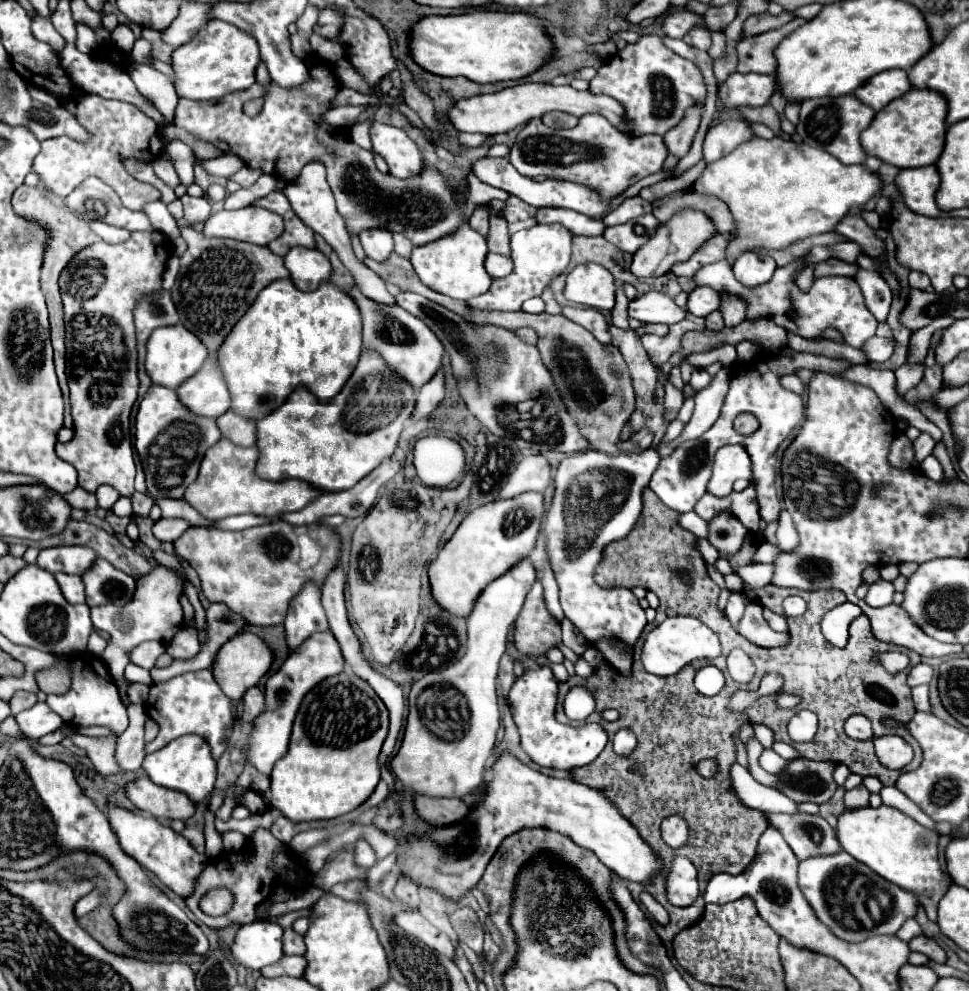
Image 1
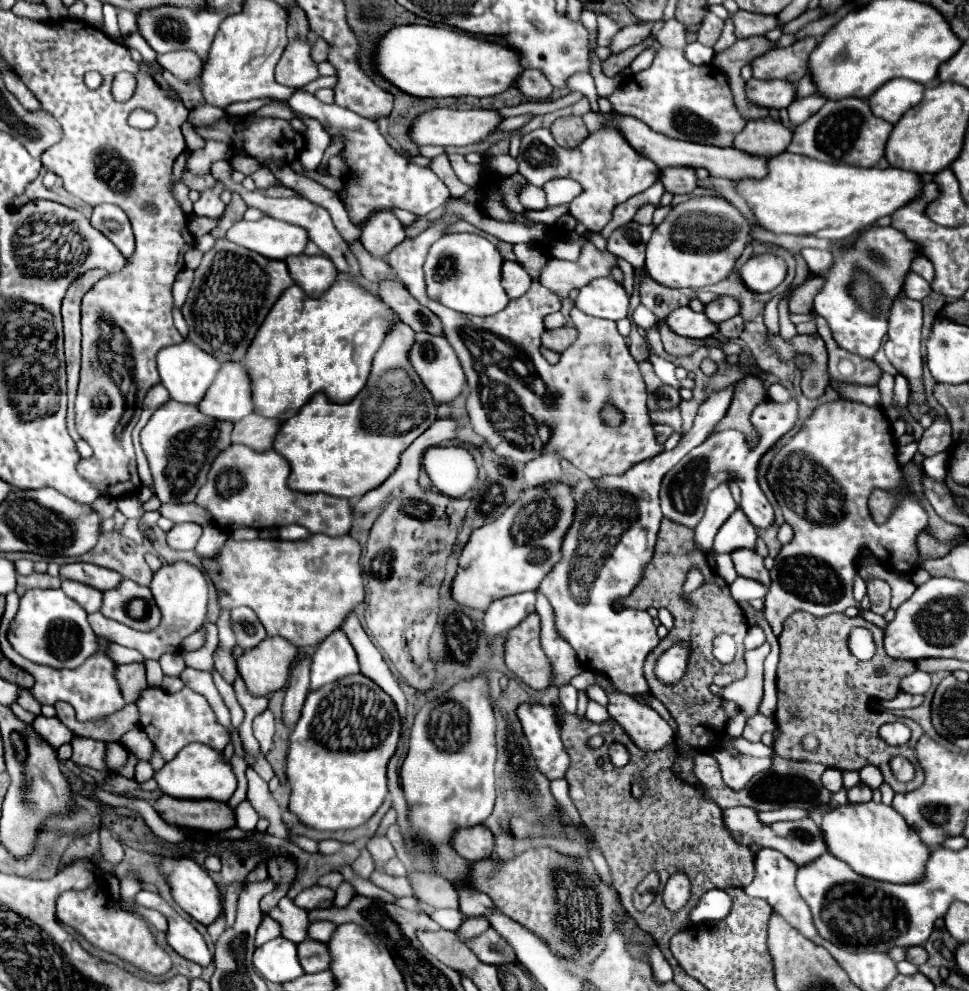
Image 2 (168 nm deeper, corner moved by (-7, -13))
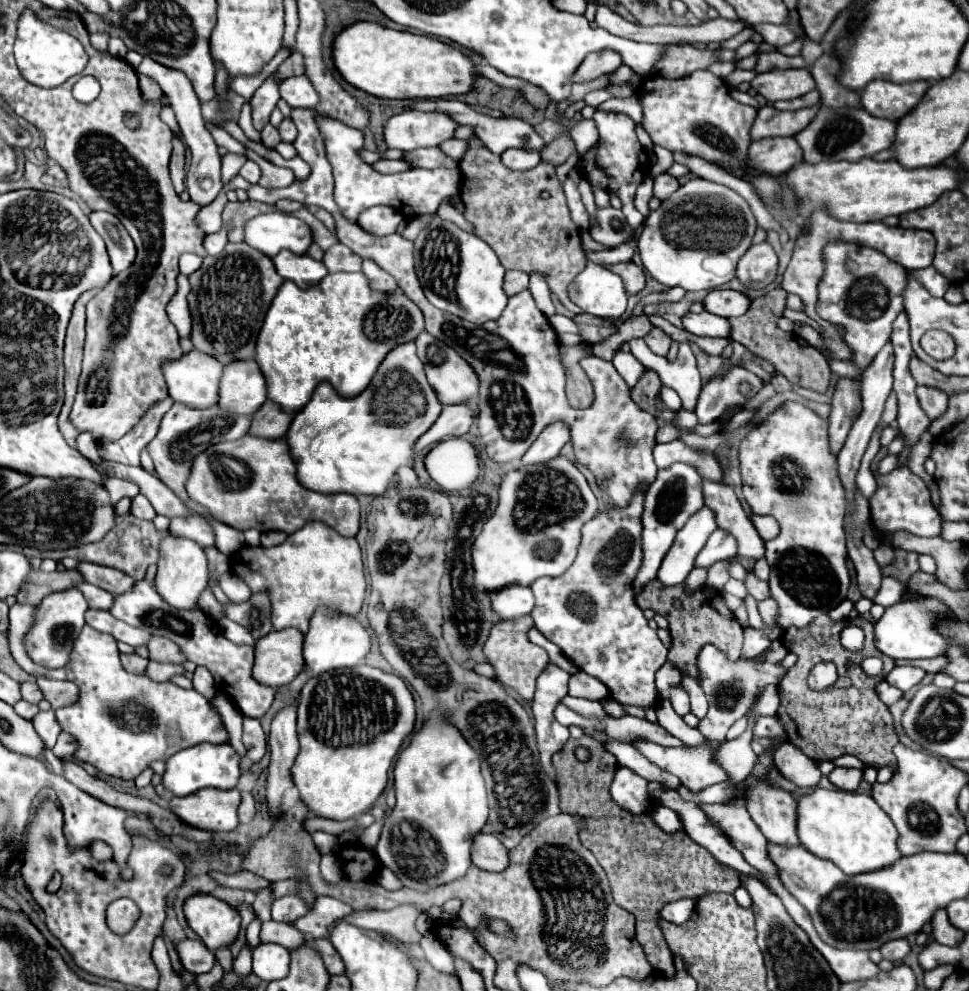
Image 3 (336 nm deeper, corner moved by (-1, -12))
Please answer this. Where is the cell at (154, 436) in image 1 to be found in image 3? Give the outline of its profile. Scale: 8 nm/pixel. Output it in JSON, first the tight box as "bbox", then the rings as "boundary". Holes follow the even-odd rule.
{"bbox":[148,403,250,499],"boundary":[[[174,403],[172,409],[162,417],[156,437],[148,443],[148,453],[156,465],[156,473],[180,499],[186,497],[186,481],[192,473],[194,459],[208,447],[224,441],[234,441],[246,435],[250,427],[250,415],[230,415],[218,407],[190,409],[182,403]]]}

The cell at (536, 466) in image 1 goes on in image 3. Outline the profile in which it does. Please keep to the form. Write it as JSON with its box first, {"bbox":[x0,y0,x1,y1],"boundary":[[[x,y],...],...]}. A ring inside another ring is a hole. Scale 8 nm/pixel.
{"bbox":[522,423,570,465],"boundary":[[[552,423],[548,425],[540,437],[532,443],[532,447],[522,457],[522,465],[536,465],[536,463],[548,463],[554,457],[560,455],[560,449],[570,441],[570,433],[566,423]]]}

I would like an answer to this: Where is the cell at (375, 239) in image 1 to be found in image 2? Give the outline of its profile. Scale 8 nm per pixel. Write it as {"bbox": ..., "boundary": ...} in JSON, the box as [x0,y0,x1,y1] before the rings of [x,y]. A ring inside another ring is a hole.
{"bbox":[360,210,406,258],"boundary":[[[380,210],[380,212],[376,212],[360,228],[360,242],[376,258],[384,258],[404,238],[406,238],[404,226],[394,216],[392,210]]]}

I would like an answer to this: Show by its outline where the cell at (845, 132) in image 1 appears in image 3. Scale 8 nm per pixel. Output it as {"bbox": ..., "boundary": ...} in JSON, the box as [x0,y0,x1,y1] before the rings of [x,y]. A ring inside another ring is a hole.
{"bbox":[794,105,896,163],"boundary":[[[820,105],[812,123],[794,135],[798,145],[804,151],[806,163],[822,163],[822,161],[860,161],[862,157],[872,157],[882,149],[890,149],[896,135],[896,123],[888,119],[878,119],[864,111],[862,107],[826,107]]]}

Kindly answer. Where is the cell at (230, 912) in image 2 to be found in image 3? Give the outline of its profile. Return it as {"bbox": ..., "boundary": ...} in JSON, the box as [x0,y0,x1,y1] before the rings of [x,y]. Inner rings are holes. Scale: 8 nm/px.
{"bbox":[215,947,233,973],"boundary":[[[221,947],[215,951],[215,956],[217,961],[222,966],[225,973],[228,973],[232,969],[233,956],[230,950],[230,947]]]}

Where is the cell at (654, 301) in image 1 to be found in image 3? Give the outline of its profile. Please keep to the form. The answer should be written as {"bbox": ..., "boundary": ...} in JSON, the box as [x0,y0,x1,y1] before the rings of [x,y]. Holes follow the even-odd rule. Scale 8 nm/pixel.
{"bbox":[682,311,730,337],"boundary":[[[702,311],[698,315],[686,313],[682,317],[682,323],[686,331],[700,335],[700,337],[728,337],[728,331],[730,331],[728,319],[712,315],[708,311]]]}

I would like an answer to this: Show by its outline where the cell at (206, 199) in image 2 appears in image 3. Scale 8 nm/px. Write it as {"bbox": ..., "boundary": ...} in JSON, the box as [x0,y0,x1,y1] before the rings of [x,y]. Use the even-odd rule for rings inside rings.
{"bbox":[138,57,222,205],"boundary":[[[144,57],[142,63],[138,65],[140,73],[156,79],[168,99],[168,105],[172,105],[174,113],[176,113],[176,119],[180,123],[180,129],[182,129],[182,137],[184,137],[184,143],[190,147],[192,151],[192,165],[190,165],[190,171],[188,171],[188,177],[186,177],[186,189],[190,193],[190,199],[196,203],[196,205],[208,205],[216,199],[216,195],[222,191],[222,181],[220,181],[220,155],[218,155],[218,147],[210,135],[210,131],[206,129],[206,121],[202,119],[200,115],[200,101],[196,97],[196,91],[190,83],[190,79],[178,71],[178,69],[170,69],[162,63],[156,63],[154,59],[148,59]]]}

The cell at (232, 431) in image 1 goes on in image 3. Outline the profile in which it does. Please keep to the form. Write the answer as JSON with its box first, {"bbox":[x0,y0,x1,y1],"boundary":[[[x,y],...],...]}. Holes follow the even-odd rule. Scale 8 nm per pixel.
{"bbox":[248,401,292,439],"boundary":[[[266,401],[254,415],[248,435],[260,439],[282,439],[292,423],[292,415],[276,407],[276,403]]]}

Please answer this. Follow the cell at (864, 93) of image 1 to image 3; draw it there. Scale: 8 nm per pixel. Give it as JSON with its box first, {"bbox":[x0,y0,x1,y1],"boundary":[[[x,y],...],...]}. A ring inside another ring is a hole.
{"bbox":[860,79,928,121],"boundary":[[[876,79],[874,83],[868,83],[860,91],[860,101],[870,115],[898,121],[902,115],[906,115],[918,105],[926,89],[928,89],[928,83],[922,83],[922,81],[898,85],[884,79]]]}

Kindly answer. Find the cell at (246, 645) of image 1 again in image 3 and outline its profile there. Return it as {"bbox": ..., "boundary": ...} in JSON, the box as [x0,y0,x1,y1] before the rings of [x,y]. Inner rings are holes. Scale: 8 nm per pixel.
{"bbox":[252,629,304,687],"boundary":[[[298,629],[270,631],[254,645],[252,675],[258,683],[280,687],[290,683],[304,667],[304,635]]]}

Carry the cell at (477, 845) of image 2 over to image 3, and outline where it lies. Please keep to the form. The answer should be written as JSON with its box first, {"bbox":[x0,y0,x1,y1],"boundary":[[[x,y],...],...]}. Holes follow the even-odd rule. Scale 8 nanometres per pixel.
{"bbox":[470,833,508,871],"boundary":[[[490,833],[474,835],[470,855],[472,855],[472,863],[478,869],[486,869],[486,871],[502,871],[508,863],[506,847],[502,847],[502,843]]]}

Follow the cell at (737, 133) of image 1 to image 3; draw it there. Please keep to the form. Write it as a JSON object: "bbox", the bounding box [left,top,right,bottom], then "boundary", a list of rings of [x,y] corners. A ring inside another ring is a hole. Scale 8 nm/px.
{"bbox":[750,105,818,141],"boundary":[[[772,105],[760,107],[758,115],[754,119],[754,125],[750,129],[750,139],[758,141],[758,139],[766,139],[766,137],[792,137],[798,131],[802,131],[802,127],[806,127],[806,123],[810,123],[810,119],[814,119],[818,107],[808,107],[808,109],[800,109],[800,111],[778,111]]]}

